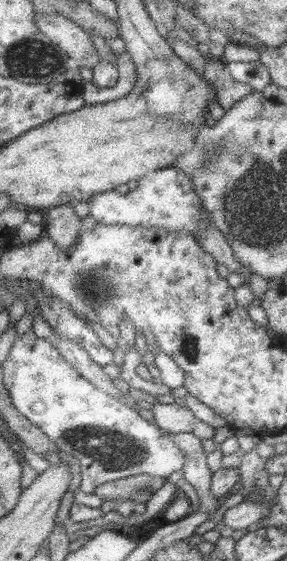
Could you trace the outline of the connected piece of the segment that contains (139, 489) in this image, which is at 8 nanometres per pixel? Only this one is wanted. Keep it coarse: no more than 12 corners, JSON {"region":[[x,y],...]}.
{"region":[[137,474],[97,486],[91,495],[114,505],[145,504],[165,477]]}

